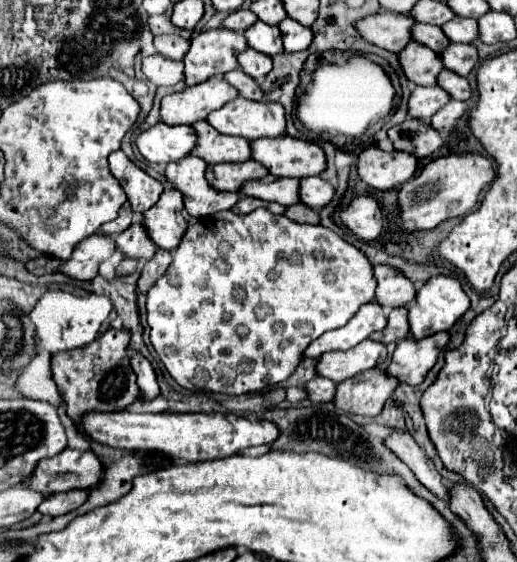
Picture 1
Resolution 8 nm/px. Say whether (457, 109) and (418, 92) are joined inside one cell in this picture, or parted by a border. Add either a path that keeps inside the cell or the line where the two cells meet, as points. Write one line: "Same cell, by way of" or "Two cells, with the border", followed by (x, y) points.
Two cells, with the border (430, 123), (431, 118), (441, 108), (443, 108), (443, 106), (446, 106), (452, 99)

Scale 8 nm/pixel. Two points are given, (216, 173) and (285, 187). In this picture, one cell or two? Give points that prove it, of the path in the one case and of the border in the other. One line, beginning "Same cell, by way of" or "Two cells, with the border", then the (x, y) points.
Two cells, with the border (240, 193), (243, 184), (246, 184), (248, 183), (248, 181), (251, 180), (265, 178), (265, 176), (268, 176), (270, 173)

